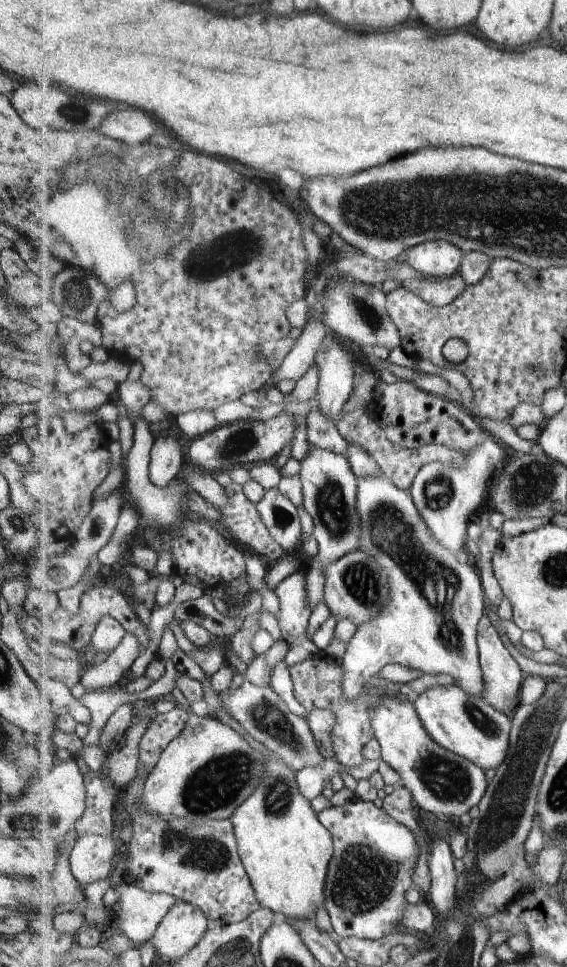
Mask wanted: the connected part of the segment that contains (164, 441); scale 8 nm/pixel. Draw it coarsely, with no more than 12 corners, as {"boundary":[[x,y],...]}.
{"boundary":[[162,433],[150,450],[150,480],[169,486],[185,468],[181,444]]}

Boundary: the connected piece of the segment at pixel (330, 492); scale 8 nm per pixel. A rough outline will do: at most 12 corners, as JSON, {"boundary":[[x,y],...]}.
{"boundary":[[311,447],[302,506],[318,553],[310,607],[325,605],[326,570],[362,543],[358,478],[345,455]]}

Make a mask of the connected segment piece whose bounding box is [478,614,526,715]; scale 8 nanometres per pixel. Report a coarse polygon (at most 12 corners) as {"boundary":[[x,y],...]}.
{"boundary":[[486,614],[478,631],[483,697],[512,715],[526,674]]}

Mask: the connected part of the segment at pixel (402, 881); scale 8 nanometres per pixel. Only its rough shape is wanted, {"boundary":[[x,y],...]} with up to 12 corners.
{"boundary":[[384,807],[318,813],[341,938],[402,928],[419,838]]}

